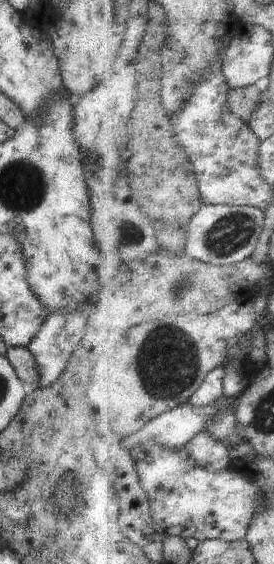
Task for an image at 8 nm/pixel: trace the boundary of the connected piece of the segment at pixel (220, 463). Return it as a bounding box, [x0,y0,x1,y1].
[185,432,230,472]

